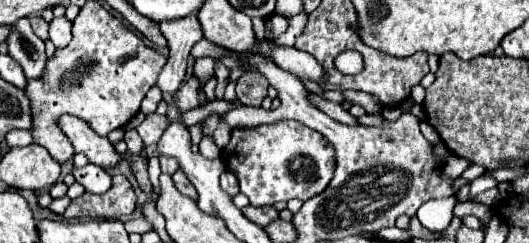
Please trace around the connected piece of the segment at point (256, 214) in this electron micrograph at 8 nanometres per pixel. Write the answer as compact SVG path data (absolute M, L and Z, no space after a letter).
M249 205L243 209L243 215L249 221L257 223L259 227L267 227L269 223L273 223L273 219L279 219L279 211L275 207L253 207L253 205Z

